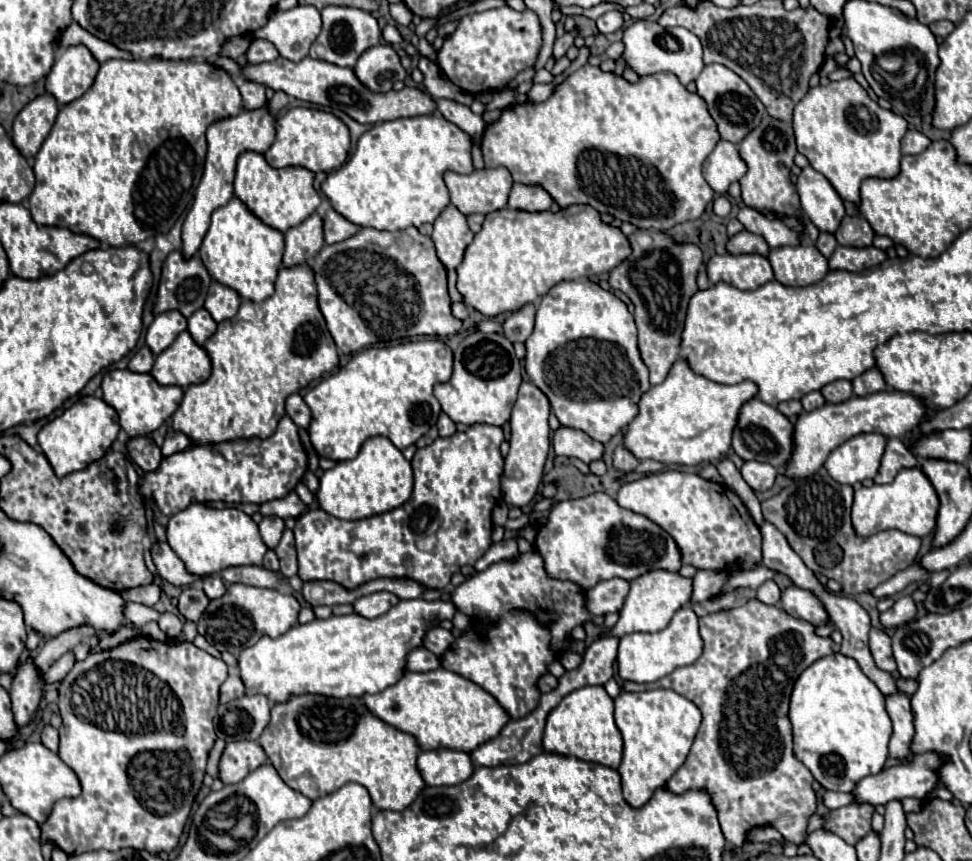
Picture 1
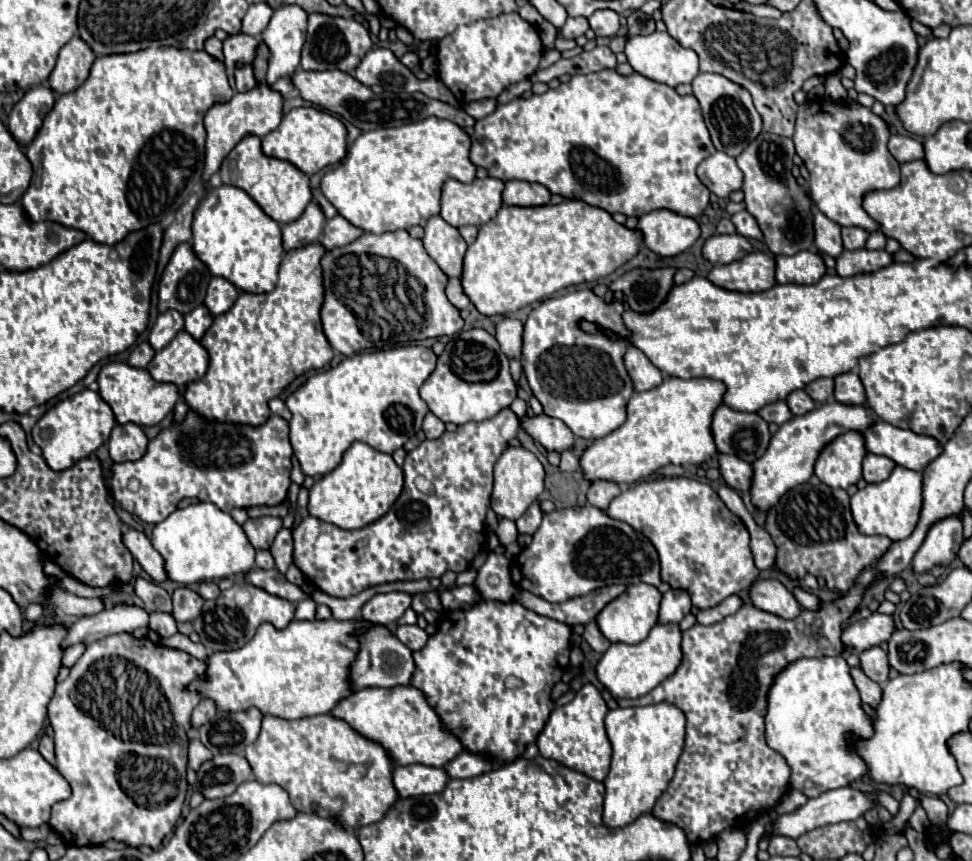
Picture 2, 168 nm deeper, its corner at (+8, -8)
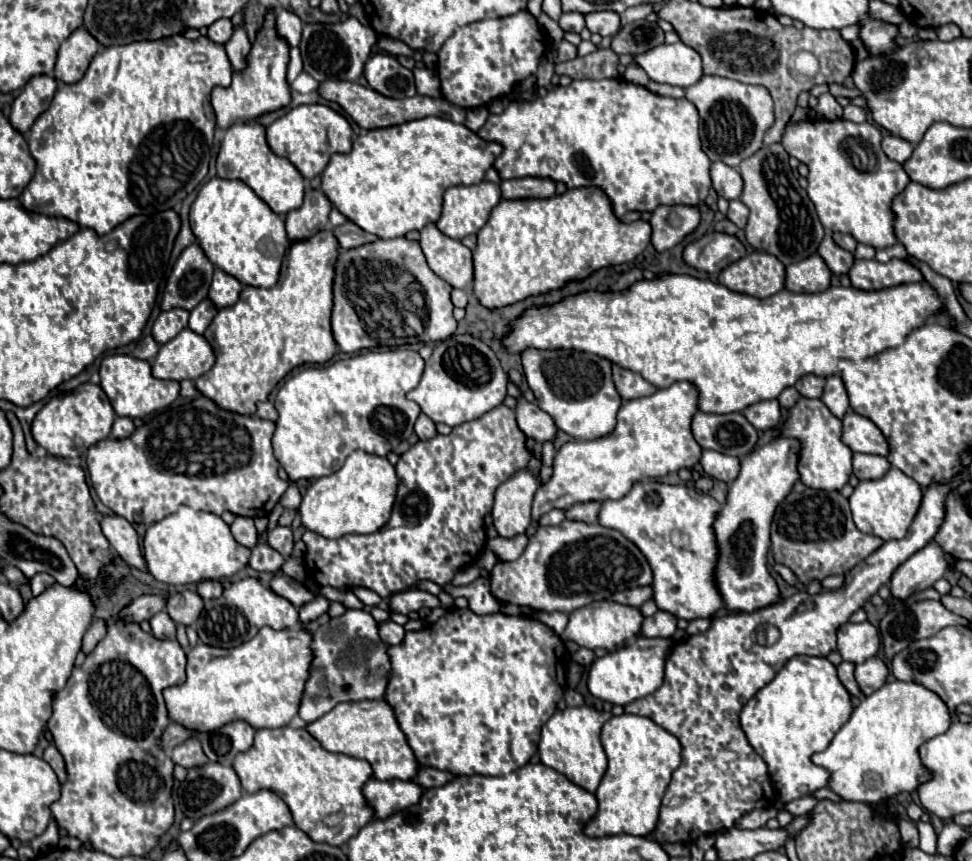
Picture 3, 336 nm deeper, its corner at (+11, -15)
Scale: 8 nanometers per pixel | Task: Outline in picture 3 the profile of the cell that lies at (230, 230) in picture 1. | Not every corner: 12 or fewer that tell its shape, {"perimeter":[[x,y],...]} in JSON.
{"perimeter":[[211,178],[191,230],[247,286],[277,284],[283,216],[245,182]]}

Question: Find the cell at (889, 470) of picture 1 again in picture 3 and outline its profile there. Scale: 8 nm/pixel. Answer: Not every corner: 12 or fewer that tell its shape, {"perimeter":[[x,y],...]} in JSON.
{"perimeter":[[853,456],[853,474],[859,480],[881,478],[891,464],[885,456]]}

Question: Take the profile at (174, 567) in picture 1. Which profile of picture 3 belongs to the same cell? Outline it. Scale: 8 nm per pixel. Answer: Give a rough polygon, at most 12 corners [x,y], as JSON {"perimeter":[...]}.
{"perimeter":[[101,516],[111,548],[141,570],[145,560],[135,528],[121,516]]}

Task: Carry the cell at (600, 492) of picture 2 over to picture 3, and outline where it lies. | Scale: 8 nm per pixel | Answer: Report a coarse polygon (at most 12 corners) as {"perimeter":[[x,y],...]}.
{"perimeter":[[583,502],[565,510],[567,520],[595,524],[599,502]]}

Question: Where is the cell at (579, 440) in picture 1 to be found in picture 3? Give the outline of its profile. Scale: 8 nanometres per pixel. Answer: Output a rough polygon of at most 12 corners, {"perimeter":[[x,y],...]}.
{"perimeter":[[517,400],[515,416],[527,438],[555,438],[553,418],[537,404]]}

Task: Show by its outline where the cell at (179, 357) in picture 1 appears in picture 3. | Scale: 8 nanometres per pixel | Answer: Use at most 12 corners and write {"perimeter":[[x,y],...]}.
{"perimeter":[[183,328],[161,344],[153,376],[195,380],[215,364],[207,338]]}

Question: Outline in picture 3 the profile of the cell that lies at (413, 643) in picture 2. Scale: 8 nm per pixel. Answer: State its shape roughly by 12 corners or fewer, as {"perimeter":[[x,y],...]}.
{"perimeter":[[393,620],[377,622],[385,644],[401,644],[405,628]]}

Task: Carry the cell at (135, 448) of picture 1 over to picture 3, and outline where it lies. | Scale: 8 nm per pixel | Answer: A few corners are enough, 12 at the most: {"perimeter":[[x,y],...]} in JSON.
{"perimeter":[[117,416],[113,422],[113,438],[129,436],[135,426],[127,416]]}

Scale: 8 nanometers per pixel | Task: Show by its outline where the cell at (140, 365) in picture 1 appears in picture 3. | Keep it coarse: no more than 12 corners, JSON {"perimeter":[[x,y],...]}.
{"perimeter":[[143,336],[137,342],[133,356],[151,360],[159,350],[155,338]]}

